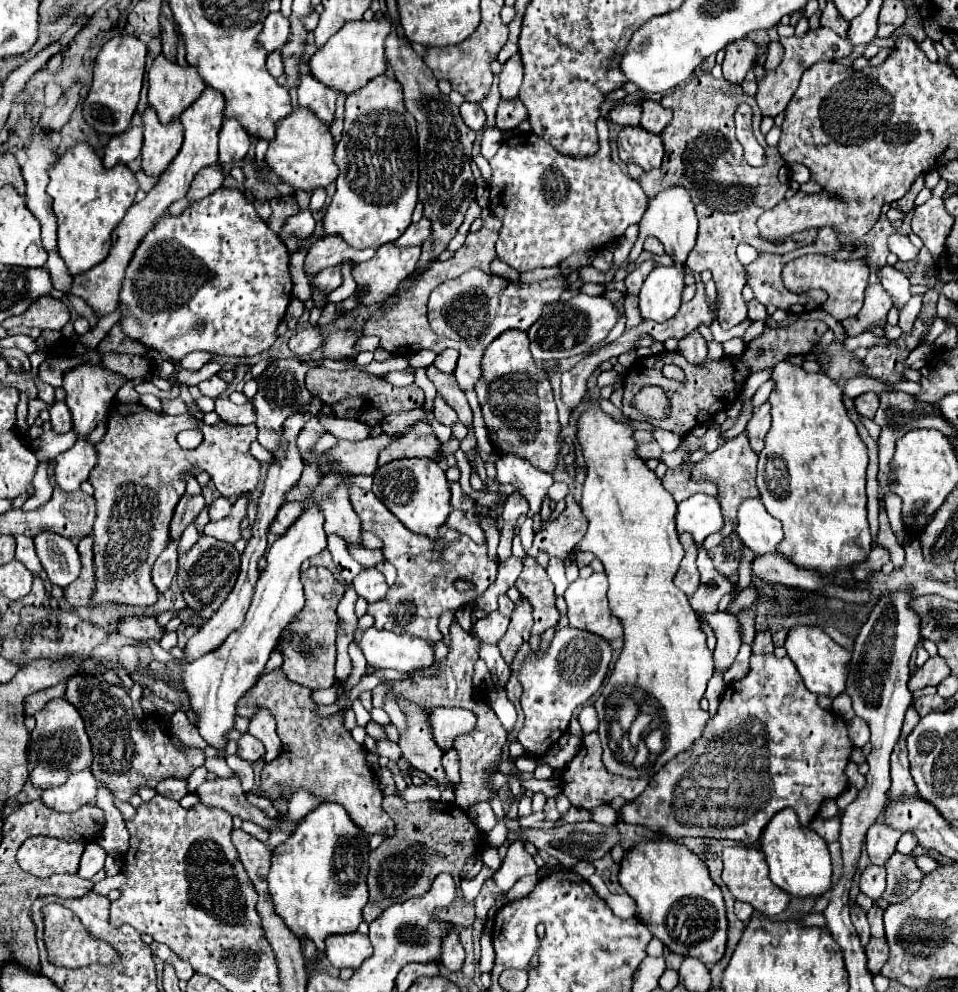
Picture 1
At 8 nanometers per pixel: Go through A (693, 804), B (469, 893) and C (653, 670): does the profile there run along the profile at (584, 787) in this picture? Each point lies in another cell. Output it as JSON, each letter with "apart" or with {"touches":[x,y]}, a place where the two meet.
{"A":{"touches":[642,792]},"B":"apart","C":{"touches":[609,769]}}

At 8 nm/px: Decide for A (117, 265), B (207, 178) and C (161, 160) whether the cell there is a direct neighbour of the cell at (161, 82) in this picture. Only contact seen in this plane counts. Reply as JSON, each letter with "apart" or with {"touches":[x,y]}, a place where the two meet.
{"A":{"touches":[192,102]},"B":"apart","C":{"touches":[158,117]}}

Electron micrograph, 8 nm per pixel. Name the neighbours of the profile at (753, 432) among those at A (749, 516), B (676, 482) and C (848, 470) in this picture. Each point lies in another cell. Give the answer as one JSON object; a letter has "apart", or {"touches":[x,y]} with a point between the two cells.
{"A":"apart","B":"apart","C":{"touches":[769,427]}}

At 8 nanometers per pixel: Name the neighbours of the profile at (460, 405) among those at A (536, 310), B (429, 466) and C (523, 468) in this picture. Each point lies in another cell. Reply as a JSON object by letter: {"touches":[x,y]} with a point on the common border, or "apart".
{"A":{"touches":[457,383]},"B":"apart","C":"apart"}

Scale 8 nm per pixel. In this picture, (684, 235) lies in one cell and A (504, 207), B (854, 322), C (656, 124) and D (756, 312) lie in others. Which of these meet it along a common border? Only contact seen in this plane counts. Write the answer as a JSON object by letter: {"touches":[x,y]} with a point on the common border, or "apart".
{"A":{"touches":[644,212]},"B":"apart","C":"apart","D":"apart"}

